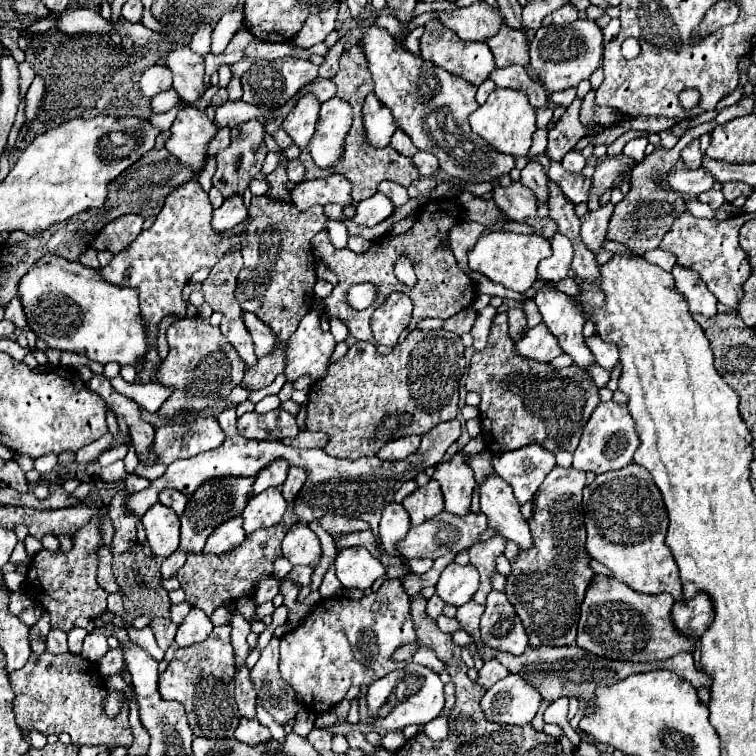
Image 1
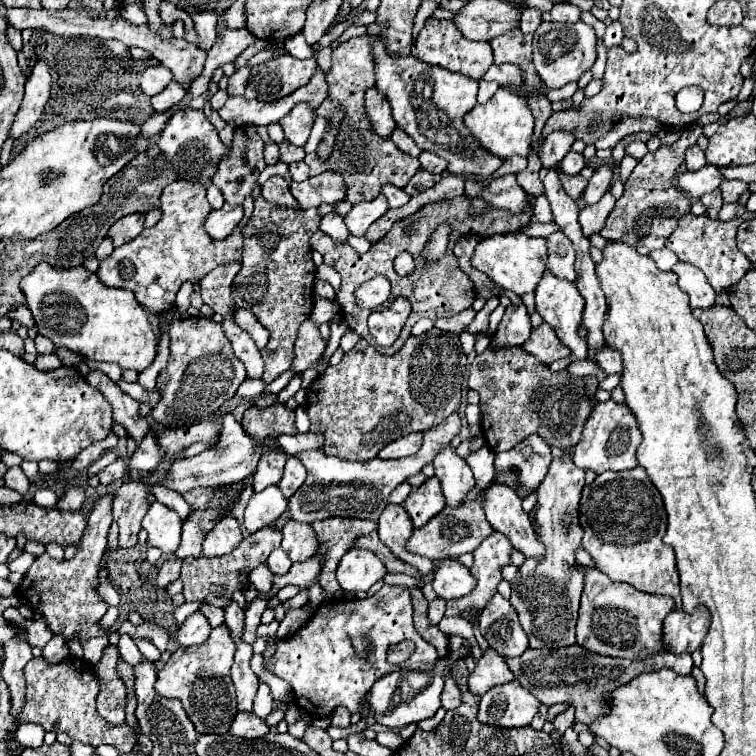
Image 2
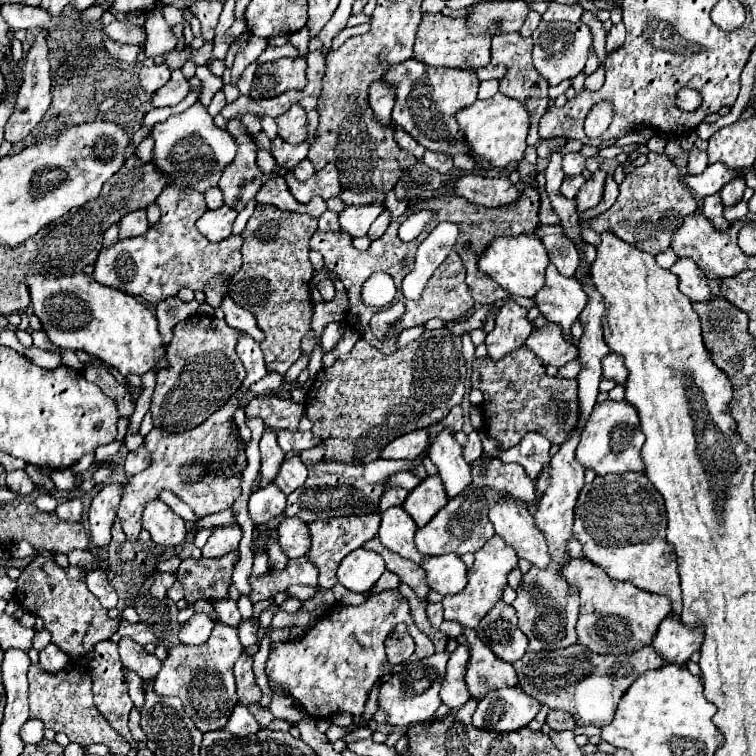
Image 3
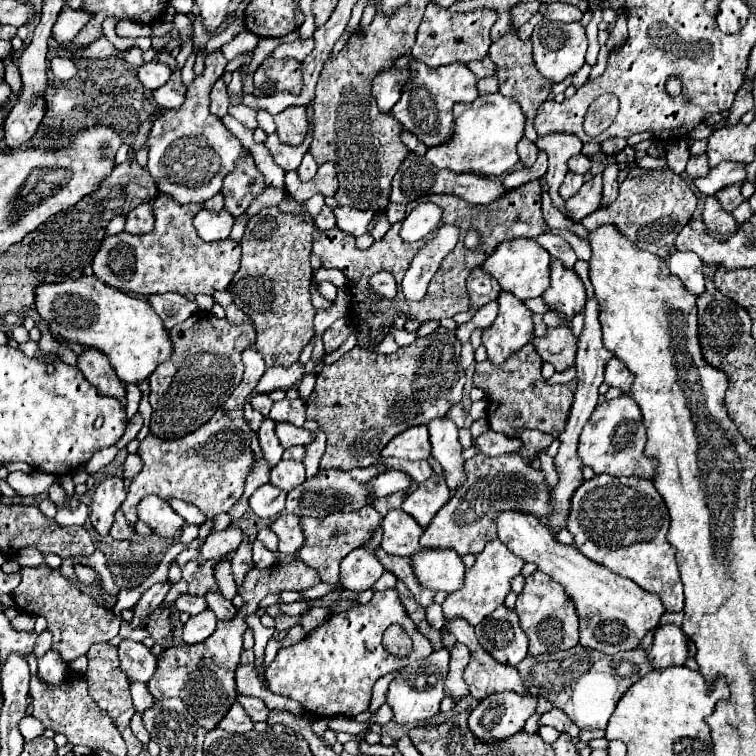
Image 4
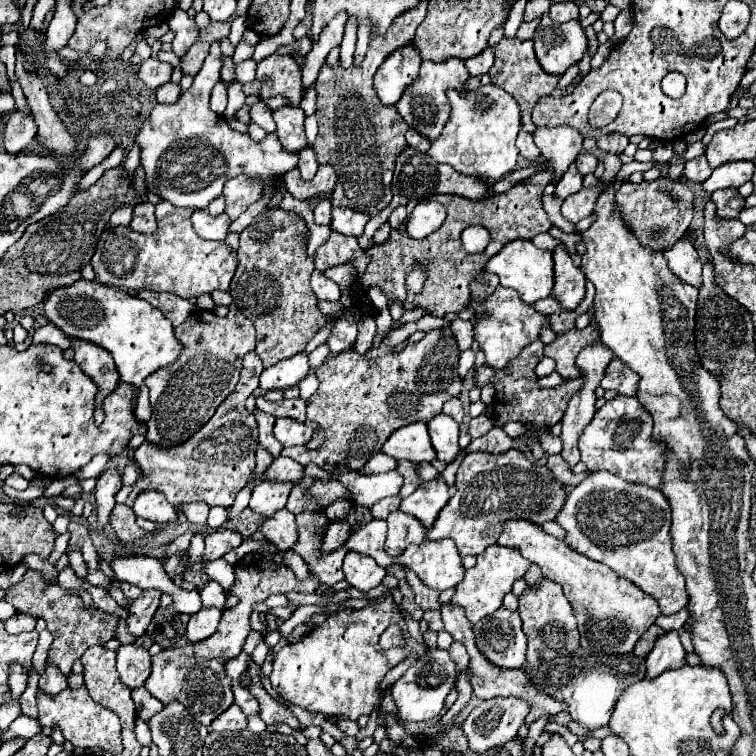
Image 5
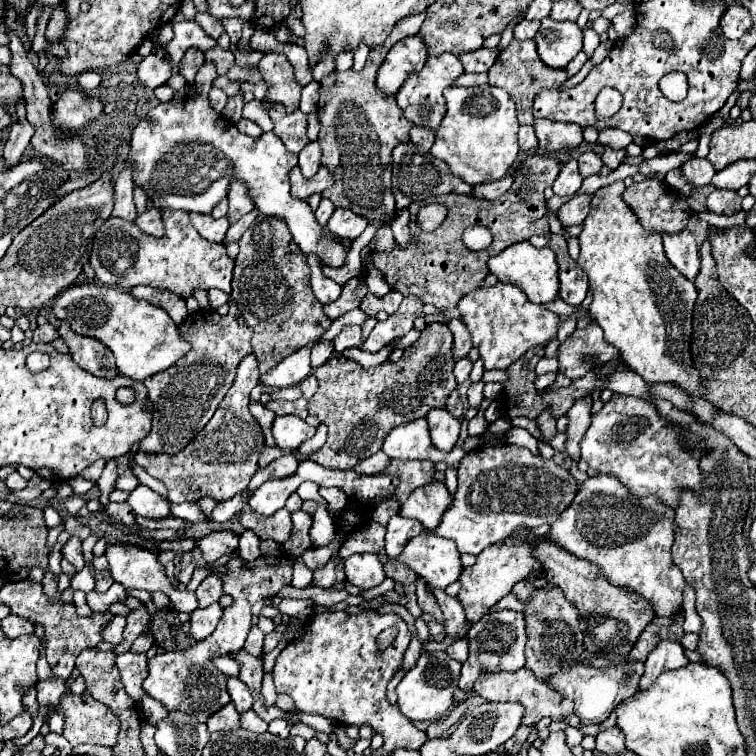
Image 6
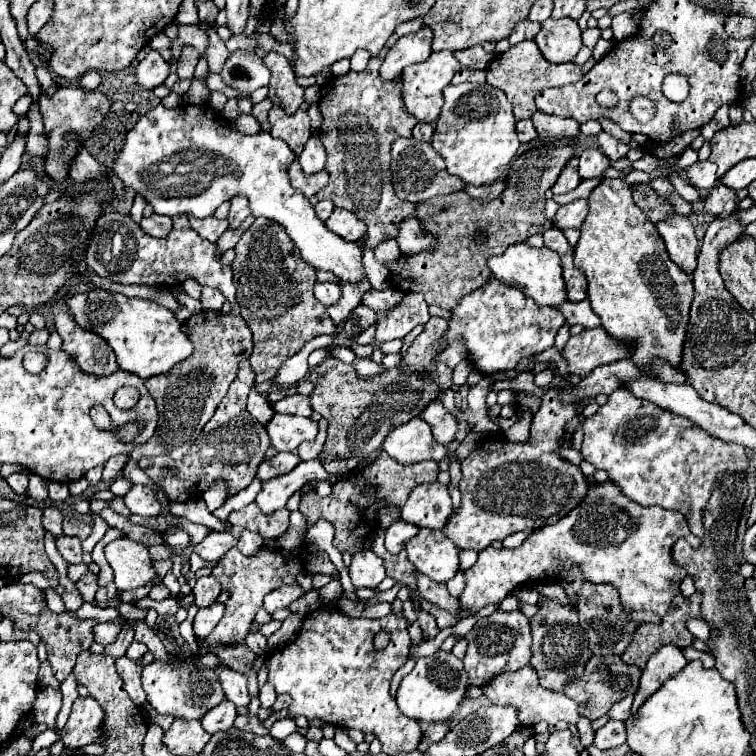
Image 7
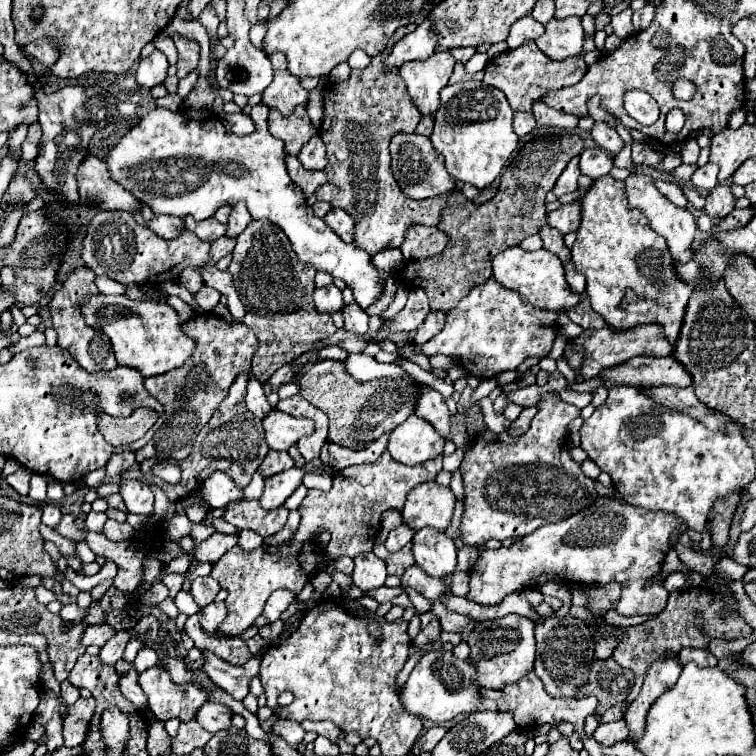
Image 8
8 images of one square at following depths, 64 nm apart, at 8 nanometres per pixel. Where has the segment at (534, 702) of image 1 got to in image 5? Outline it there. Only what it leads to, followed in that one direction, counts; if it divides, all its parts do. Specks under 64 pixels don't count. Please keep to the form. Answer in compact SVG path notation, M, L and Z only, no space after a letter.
M492 698L474 708L462 724L468 748L476 754L516 738L530 706L520 698Z

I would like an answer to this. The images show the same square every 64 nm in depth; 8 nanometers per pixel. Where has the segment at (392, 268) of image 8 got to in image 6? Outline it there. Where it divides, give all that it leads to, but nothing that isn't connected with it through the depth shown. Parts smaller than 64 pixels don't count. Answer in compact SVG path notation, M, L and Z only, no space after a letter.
M384 226L384 228L380 228L378 232L376 232L376 236L374 236L374 240L370 242L370 246L372 246L372 250L374 252L390 252L390 250L394 250L394 238L392 238L392 230L388 228L388 226Z

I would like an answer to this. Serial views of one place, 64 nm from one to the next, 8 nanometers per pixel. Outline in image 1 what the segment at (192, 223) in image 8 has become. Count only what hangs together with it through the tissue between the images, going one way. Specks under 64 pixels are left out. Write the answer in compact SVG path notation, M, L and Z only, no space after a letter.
M228 198L224 200L224 204L214 210L212 214L212 230L214 232L224 232L224 230L232 230L234 226L238 226L244 218L246 218L246 206L242 202L242 198Z

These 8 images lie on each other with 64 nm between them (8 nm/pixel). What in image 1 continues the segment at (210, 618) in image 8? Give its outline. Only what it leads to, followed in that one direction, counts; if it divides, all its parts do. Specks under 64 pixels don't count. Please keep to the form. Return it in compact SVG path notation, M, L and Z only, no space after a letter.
M192 608L190 614L184 618L184 622L178 626L176 632L176 644L182 646L192 646L198 642L204 642L208 638L208 634L212 632L212 622L210 618L200 610L200 608Z

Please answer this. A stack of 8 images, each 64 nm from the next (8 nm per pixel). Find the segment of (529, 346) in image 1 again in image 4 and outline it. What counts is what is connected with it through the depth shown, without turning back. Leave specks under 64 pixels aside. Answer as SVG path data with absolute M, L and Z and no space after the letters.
M568 326L548 328L548 334L544 338L532 338L532 344L536 346L542 360L554 364L556 372L564 372L574 366L578 338Z

